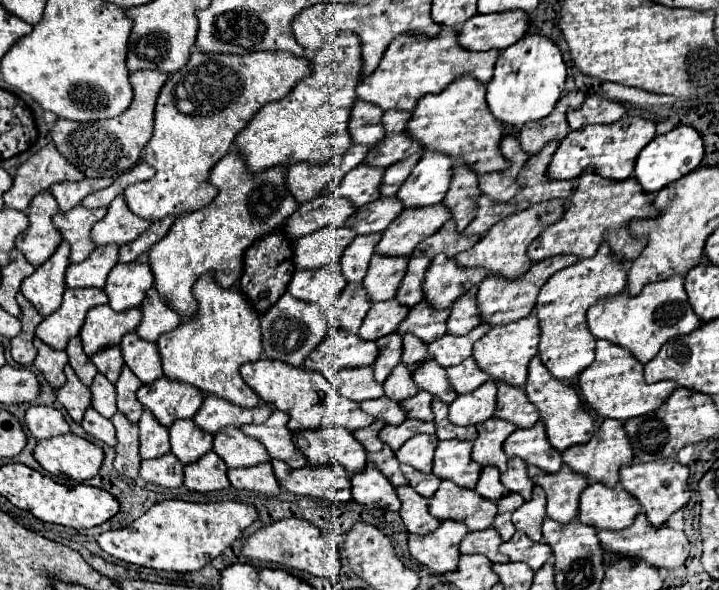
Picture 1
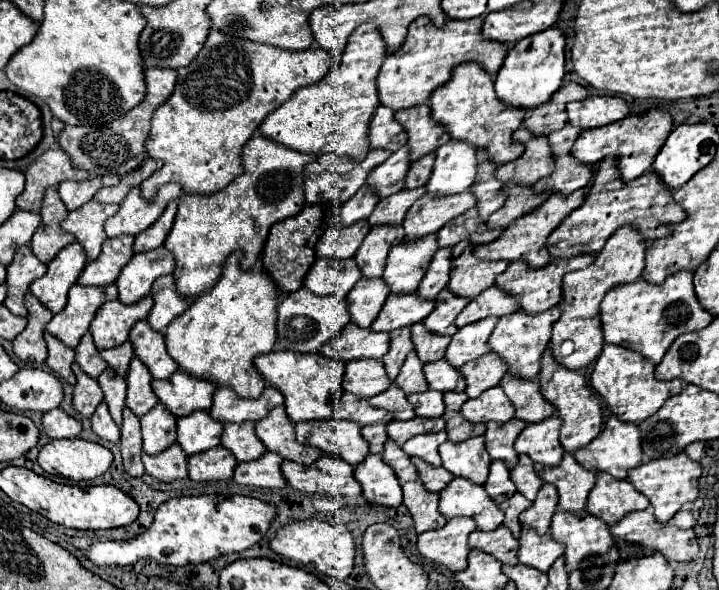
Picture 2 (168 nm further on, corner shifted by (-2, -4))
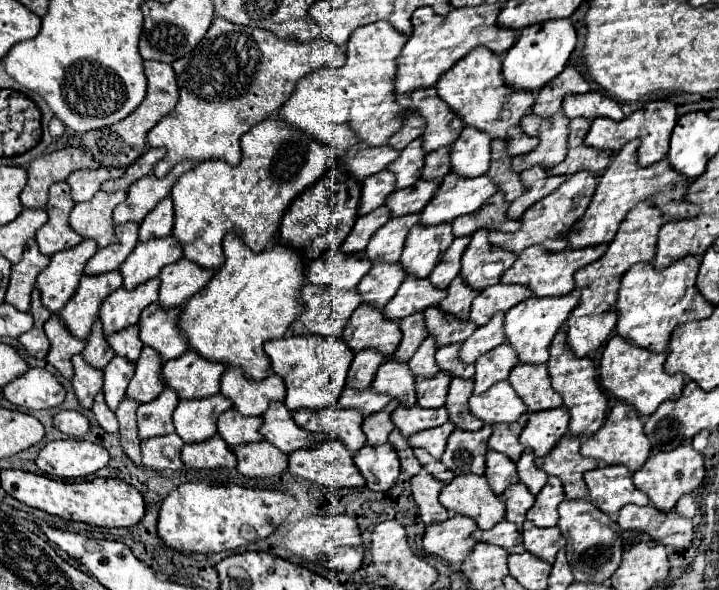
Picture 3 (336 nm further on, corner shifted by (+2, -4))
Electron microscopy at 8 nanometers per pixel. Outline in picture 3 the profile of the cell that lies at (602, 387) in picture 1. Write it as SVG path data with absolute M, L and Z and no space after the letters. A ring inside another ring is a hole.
M612 336L604 346L600 358L600 382L606 392L616 396L616 400L630 404L640 416L646 418L664 400L676 400L684 388L684 376L682 374L668 376L662 368L664 360L666 360L666 352L652 354L648 350L640 350L638 346L632 346L630 342L624 342L624 338L620 336Z

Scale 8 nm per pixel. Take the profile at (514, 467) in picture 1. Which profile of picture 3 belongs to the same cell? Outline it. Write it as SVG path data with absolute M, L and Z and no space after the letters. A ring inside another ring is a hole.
M524 450L524 452L522 452L520 460L516 462L516 468L518 468L518 478L520 478L520 482L526 484L528 490L536 496L536 494L542 490L542 486L546 484L548 474L544 474L542 470L536 468L532 450Z

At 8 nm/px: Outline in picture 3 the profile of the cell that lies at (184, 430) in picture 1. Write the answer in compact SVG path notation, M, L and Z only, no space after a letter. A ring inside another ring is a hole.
M222 394L202 400L180 400L174 410L176 434L186 444L198 444L216 436L216 420L224 410L230 410L232 402Z

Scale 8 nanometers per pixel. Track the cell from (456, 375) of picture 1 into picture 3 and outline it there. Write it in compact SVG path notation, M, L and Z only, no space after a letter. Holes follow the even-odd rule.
M500 344L490 354L480 356L474 362L474 366L476 366L476 374L474 374L474 394L482 394L492 384L506 380L508 374L510 374L510 370L516 364L518 364L516 352L512 348L508 348L506 344Z

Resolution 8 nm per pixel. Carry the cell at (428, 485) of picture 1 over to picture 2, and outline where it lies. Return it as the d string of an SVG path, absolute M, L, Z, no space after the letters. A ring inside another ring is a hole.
M412 458L414 466L418 468L420 472L420 480L424 482L424 486L430 490L430 492L440 492L446 488L446 484L454 478L454 474L450 474L448 470L444 470L442 466L440 468L434 468L434 466L428 466L428 462L420 460L420 458Z

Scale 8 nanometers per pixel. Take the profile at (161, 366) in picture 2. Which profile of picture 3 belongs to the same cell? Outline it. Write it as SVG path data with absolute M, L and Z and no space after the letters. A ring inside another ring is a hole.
M154 302L140 314L138 320L142 344L154 348L164 362L180 358L188 350L188 342L176 334L176 312L180 312L180 308L172 310L172 314L164 314L160 304Z

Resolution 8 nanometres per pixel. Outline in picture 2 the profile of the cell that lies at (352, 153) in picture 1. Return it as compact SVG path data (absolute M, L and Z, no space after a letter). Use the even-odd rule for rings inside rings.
M370 150L368 156L362 162L354 162L352 158L338 156L338 154L320 154L318 160L310 162L304 168L304 194L306 194L306 202L308 204L316 204L316 202L322 202L324 204L328 200L346 202L366 182L370 170L374 170L386 158L390 158L390 154L392 152L388 152L388 150Z

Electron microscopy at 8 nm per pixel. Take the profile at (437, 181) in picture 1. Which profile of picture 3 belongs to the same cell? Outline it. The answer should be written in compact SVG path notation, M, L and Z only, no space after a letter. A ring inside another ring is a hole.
M464 128L450 146L450 172L464 178L486 174L490 162L490 140L492 138L480 130Z

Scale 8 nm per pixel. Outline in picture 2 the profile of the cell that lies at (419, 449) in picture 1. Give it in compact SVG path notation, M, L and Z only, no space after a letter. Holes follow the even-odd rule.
M440 430L436 434L422 434L416 438L410 438L408 442L404 442L402 450L408 452L410 456L418 456L426 462L430 462L432 466L440 466L440 456L438 456L438 446L446 442L446 432Z

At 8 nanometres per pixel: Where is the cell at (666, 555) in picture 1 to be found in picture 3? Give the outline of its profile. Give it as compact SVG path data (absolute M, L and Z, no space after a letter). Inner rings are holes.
M628 504L618 512L618 526L622 530L640 530L646 532L652 540L662 546L676 550L686 550L694 538L692 524L682 516L670 512L660 512L654 506L634 506Z

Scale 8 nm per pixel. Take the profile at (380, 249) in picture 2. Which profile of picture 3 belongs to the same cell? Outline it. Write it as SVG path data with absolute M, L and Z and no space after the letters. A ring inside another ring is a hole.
M406 214L398 218L390 218L380 230L376 230L366 246L366 258L376 262L396 262L400 258L400 250L404 248L404 238L408 230L416 224L416 214Z

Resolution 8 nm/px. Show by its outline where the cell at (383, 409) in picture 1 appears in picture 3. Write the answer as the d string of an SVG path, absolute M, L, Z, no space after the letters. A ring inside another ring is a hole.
M392 358L380 366L372 390L376 394L386 394L394 400L398 400L402 406L414 406L416 404L416 394L414 394L414 378L412 372L408 370L408 364L398 364Z

